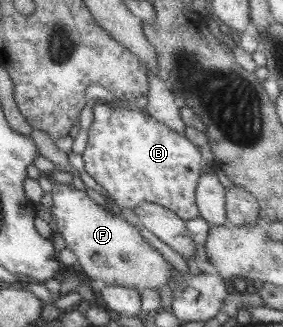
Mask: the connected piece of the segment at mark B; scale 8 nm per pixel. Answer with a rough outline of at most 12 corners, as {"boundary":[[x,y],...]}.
{"boundary":[[91,104],[81,156],[117,206],[199,217],[202,156],[143,110]]}

